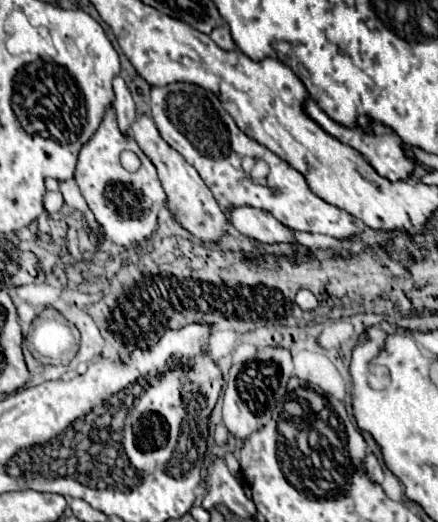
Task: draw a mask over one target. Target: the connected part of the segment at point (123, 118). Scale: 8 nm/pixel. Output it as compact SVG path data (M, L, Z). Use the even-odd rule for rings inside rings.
M122 77L114 79L114 93L116 93L116 101L114 101L114 111L116 111L116 121L118 121L118 129L122 133L128 133L130 125L136 119L136 111L134 111L134 101L132 95L124 83Z

